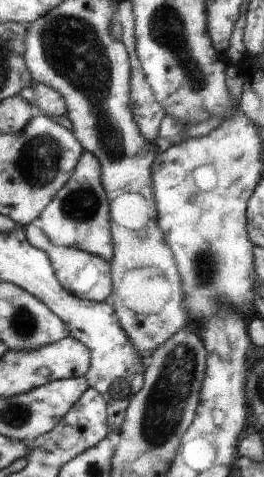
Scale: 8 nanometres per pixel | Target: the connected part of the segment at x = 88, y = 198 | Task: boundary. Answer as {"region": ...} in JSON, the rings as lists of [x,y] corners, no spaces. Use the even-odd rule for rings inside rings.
{"region":[[[84,150],[73,169],[72,178],[45,206],[39,217],[43,234],[53,244],[84,249],[95,256],[104,257],[109,262],[115,254],[115,246],[111,246],[110,210],[103,190],[102,174],[100,161],[93,153]]]}

